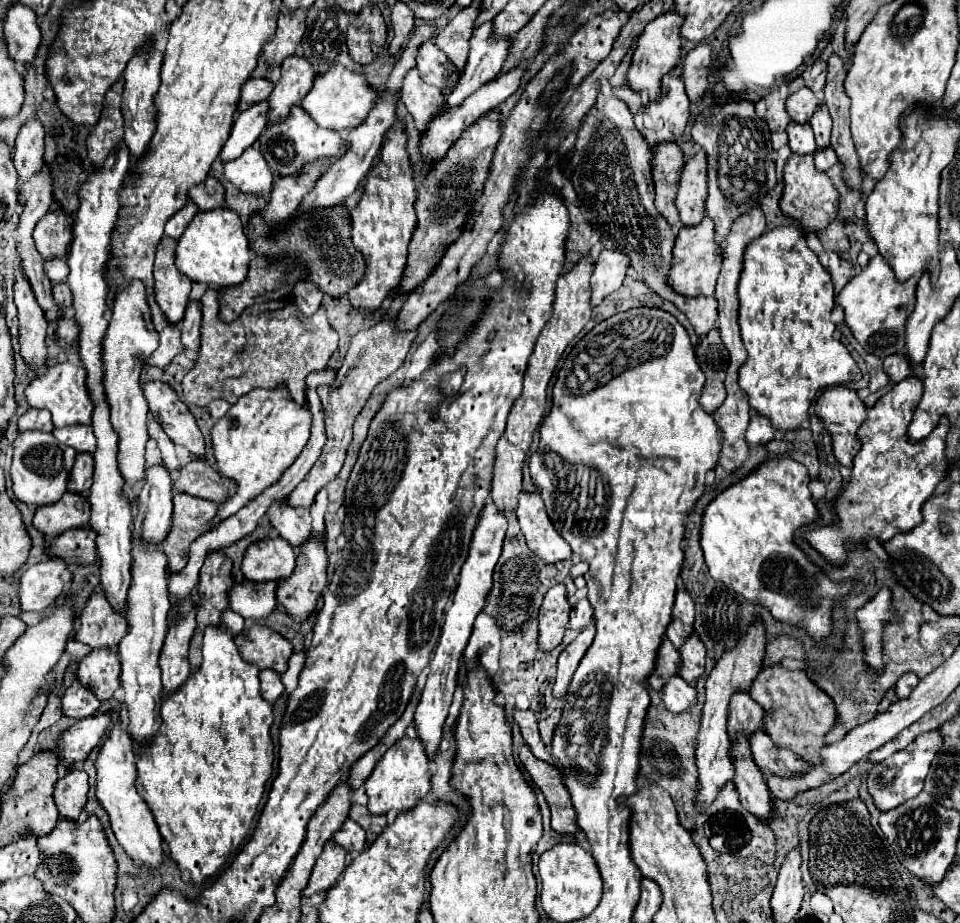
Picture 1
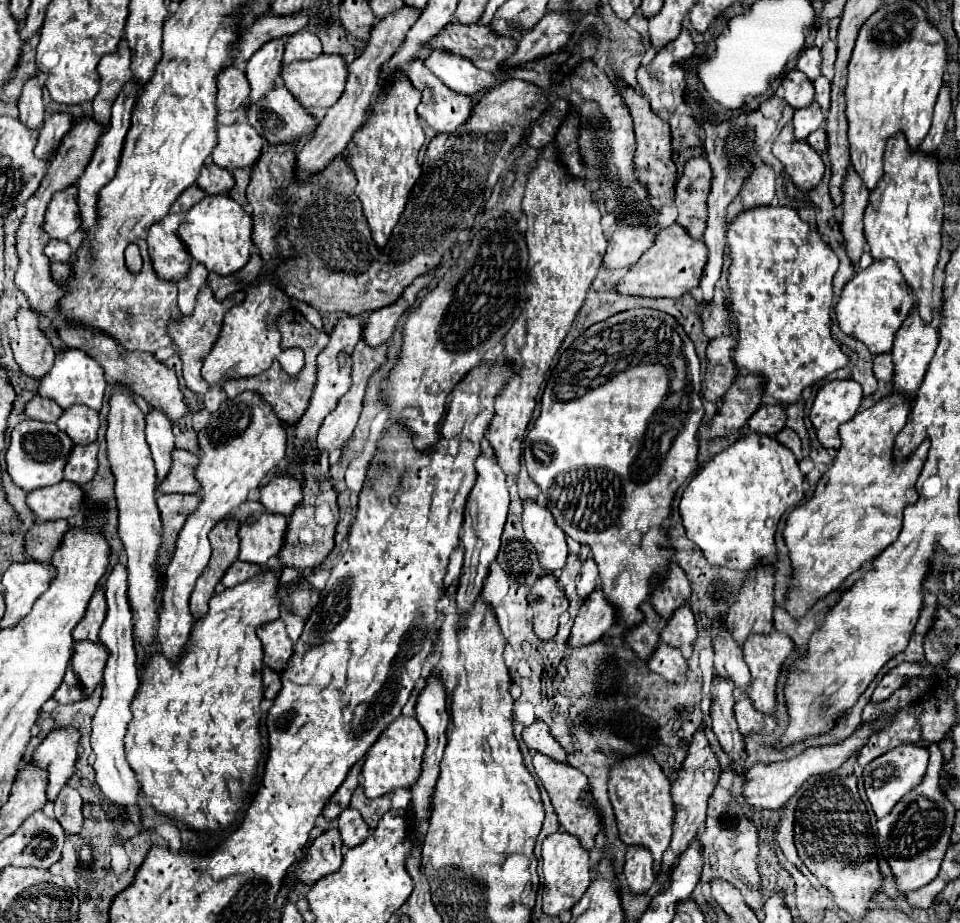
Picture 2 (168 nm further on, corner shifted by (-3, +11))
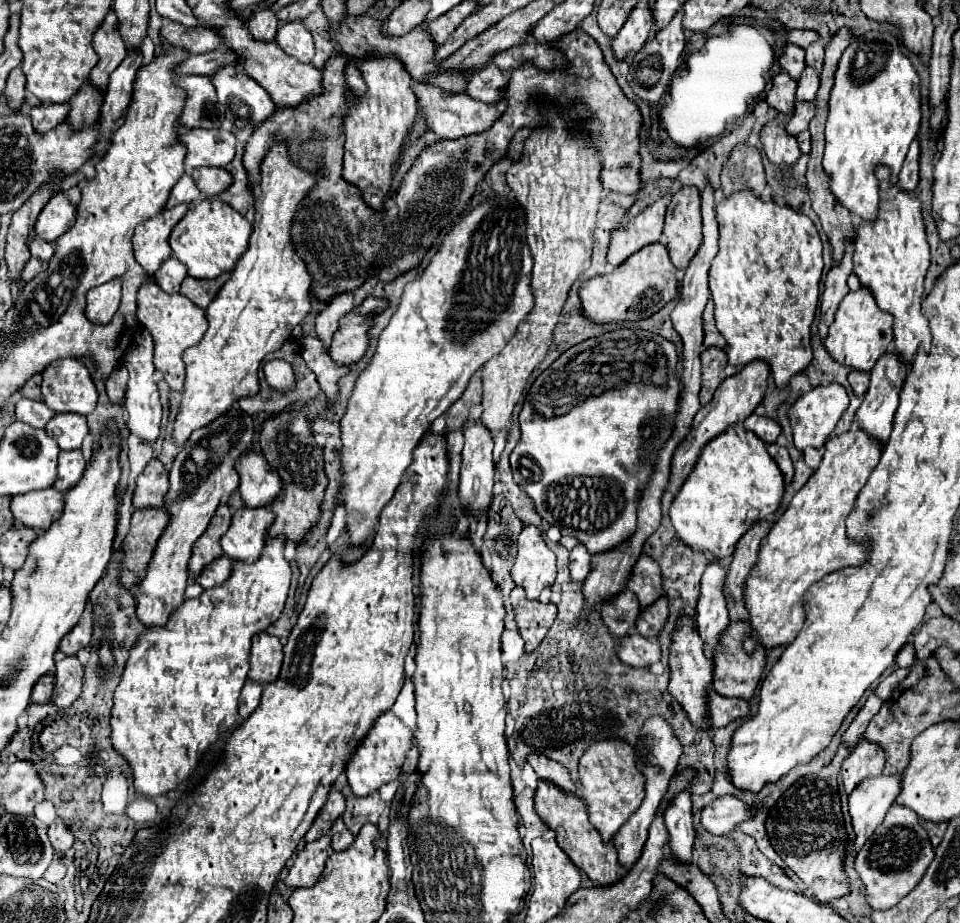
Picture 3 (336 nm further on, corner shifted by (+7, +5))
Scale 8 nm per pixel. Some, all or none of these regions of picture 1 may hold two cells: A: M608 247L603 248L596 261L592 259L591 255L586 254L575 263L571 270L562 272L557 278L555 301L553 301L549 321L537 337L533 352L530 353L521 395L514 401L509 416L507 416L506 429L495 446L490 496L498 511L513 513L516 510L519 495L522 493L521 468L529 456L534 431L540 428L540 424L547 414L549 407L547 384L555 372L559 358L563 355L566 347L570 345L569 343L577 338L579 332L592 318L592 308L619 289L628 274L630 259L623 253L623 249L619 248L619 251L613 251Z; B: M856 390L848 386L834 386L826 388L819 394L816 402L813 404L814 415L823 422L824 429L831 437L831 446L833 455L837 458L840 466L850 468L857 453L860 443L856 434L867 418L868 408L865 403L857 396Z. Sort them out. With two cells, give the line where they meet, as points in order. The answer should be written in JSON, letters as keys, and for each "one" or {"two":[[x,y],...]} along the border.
{"A":{"two":[[596,261],[589,280],[589,304],[592,307]]},"B":"one"}

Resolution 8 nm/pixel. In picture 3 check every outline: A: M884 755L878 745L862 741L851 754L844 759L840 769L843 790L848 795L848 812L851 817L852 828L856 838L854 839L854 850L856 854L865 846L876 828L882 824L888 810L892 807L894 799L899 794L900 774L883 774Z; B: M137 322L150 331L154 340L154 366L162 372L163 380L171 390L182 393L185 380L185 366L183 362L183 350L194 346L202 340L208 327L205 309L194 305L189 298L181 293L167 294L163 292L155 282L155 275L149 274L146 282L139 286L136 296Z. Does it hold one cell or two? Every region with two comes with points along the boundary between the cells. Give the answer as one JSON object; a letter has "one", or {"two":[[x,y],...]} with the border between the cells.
{"A":{"two":[[882,773],[864,780],[849,797]]},"B":"one"}

